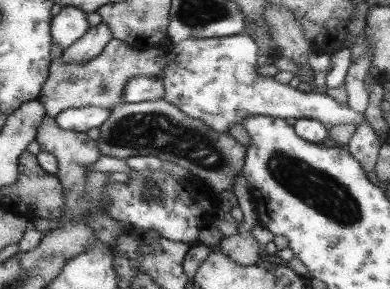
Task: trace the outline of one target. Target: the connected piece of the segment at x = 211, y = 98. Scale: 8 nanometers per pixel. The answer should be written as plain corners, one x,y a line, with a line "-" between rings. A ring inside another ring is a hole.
247,34
185,39
181,43
165,44
165,68
158,79
163,82
166,105
176,106
186,116
198,119
203,127
215,132
226,132
231,124
240,124
247,116
267,116
279,119
313,119
327,127
333,125
359,125
366,121
363,112
353,111
346,103
339,103
325,93
292,88
276,82
272,77
257,74
256,42

